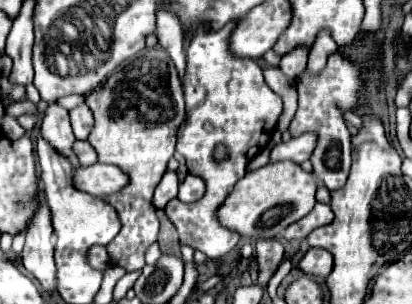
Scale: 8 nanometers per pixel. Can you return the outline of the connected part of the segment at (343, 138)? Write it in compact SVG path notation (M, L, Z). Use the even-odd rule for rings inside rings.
M340 53L328 59L326 69L318 77L312 77L308 71L304 71L296 83L300 99L298 99L298 111L290 123L290 133L292 137L302 135L302 131L318 133L318 147L314 149L314 155L310 157L310 161L314 165L314 175L318 175L318 179L330 191L344 187L348 179L352 145L350 145L350 131L346 129L342 113L356 107L360 87L362 87L360 71L354 67L354 63L342 59Z

